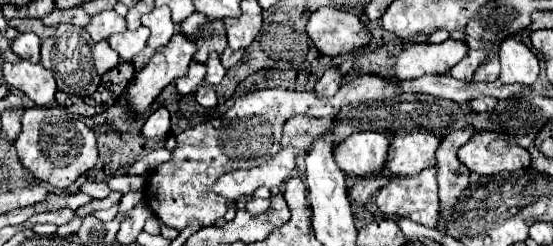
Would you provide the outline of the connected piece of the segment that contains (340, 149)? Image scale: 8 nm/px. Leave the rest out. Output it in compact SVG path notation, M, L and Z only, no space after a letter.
M358 132L334 146L334 160L348 176L380 174L386 162L388 138L380 132Z

